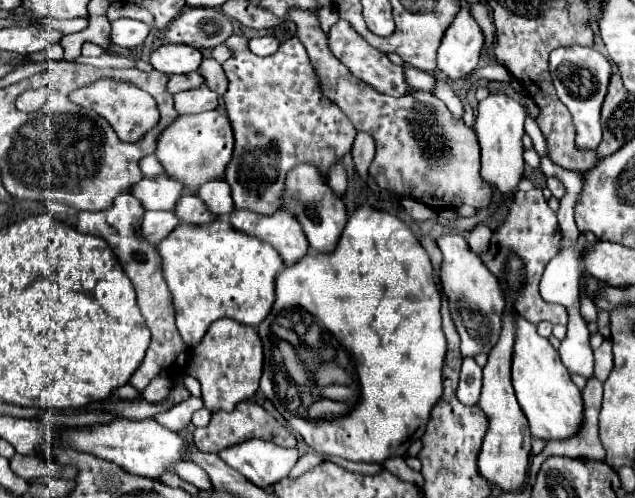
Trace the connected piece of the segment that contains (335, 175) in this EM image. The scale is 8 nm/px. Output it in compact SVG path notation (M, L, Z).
M342 162L330 172L328 186L330 186L338 196L342 196L342 194L346 192L346 174L344 174L344 168L342 168Z

